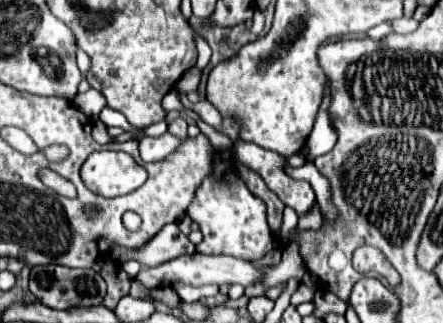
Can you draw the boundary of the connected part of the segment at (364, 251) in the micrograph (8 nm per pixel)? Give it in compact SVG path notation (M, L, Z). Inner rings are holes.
M360 246L354 252L354 268L362 274L376 272L376 274L384 276L390 282L390 286L396 286L400 282L400 276L394 270L394 266L384 258L384 254L380 254L380 250L376 250L372 246Z

